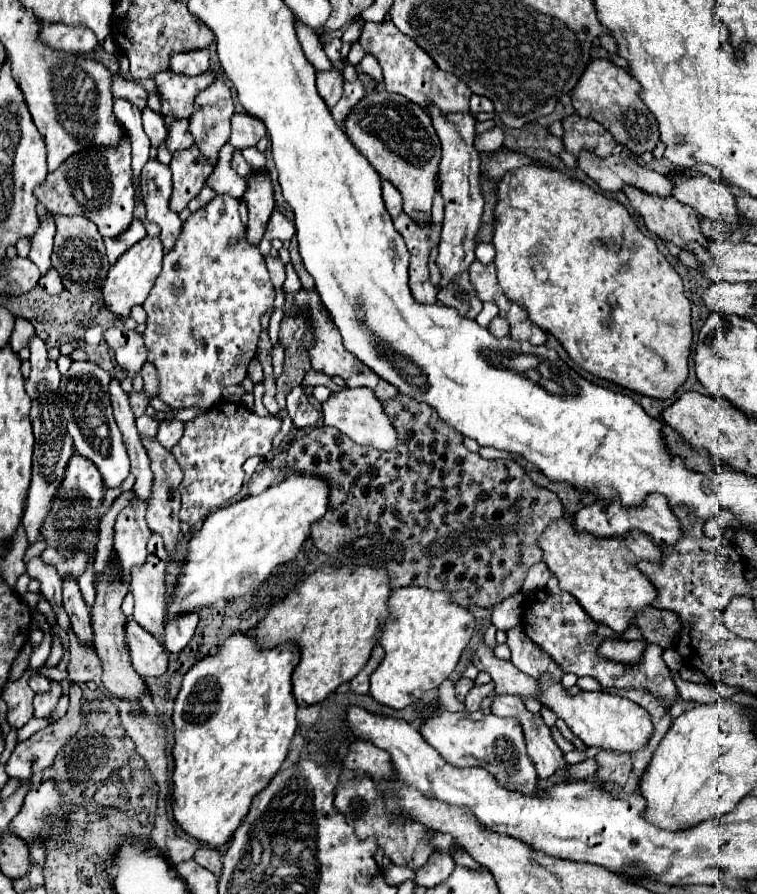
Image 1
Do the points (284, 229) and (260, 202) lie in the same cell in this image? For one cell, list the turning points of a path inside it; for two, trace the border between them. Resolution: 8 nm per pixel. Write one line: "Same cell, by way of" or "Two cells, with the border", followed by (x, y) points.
Two cells, with the border (258, 245), (259, 241), (263, 238), (267, 223), (269, 222), (269, 219), (271, 218), (273, 211), (277, 207)

